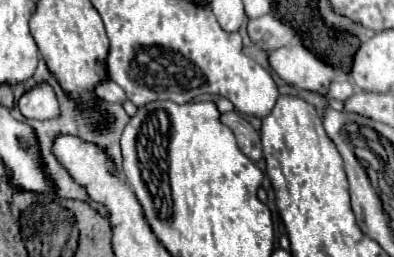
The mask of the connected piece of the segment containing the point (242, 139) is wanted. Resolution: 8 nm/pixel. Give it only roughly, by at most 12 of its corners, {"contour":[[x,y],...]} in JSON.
{"contour":[[238,112],[222,114],[238,148],[254,162],[262,158],[260,134]]}

